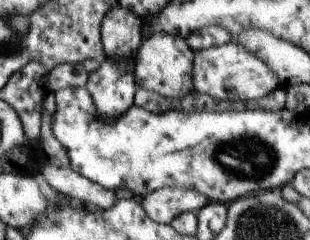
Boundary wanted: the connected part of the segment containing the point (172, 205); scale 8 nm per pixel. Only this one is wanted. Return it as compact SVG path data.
M163 187L145 195L140 205L146 215L154 221L170 224L182 213L188 211L197 213L207 202L208 199L196 189Z

